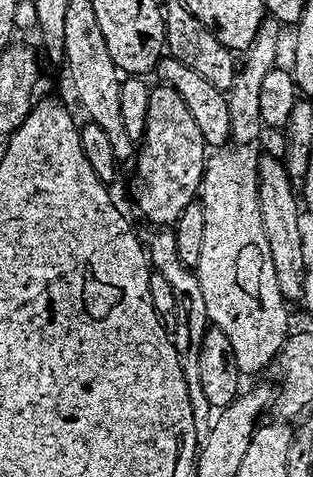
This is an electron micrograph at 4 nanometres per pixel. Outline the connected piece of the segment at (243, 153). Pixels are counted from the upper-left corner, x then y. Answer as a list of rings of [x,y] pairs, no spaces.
[[[266,17],[249,50],[244,52],[237,78],[227,94],[229,112],[231,113],[231,129],[236,139],[228,145],[214,150],[205,160],[205,172],[201,178],[199,202],[203,205],[207,217],[207,230],[203,236],[203,250],[195,268],[199,277],[199,285],[203,289],[203,301],[207,301],[207,313],[210,324],[223,333],[227,333],[227,341],[231,341],[231,349],[235,349],[235,361],[242,376],[249,377],[256,371],[276,360],[277,354],[291,334],[289,327],[289,311],[287,300],[279,293],[279,281],[275,281],[275,265],[271,265],[271,248],[267,246],[267,233],[263,233],[263,217],[259,215],[259,193],[257,192],[257,160],[259,150],[245,135],[252,131],[262,130],[259,117],[259,85],[263,77],[272,67],[278,66],[277,34],[283,31],[282,24],[272,17]]]

